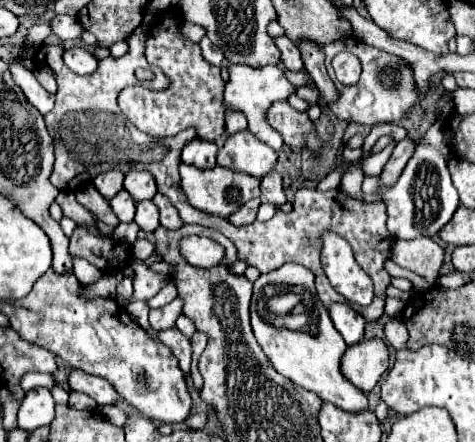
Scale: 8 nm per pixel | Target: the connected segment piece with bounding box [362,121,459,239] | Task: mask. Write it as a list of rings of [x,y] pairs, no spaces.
[[[435,121],[431,129],[417,141],[415,155],[409,159],[401,177],[391,187],[378,187],[377,176],[365,176],[362,183],[364,194],[378,192],[387,207],[387,229],[397,239],[415,239],[415,237],[433,237],[437,235],[453,217],[459,207],[459,195],[451,183],[447,161],[455,157],[453,135],[445,129],[443,121]]]

